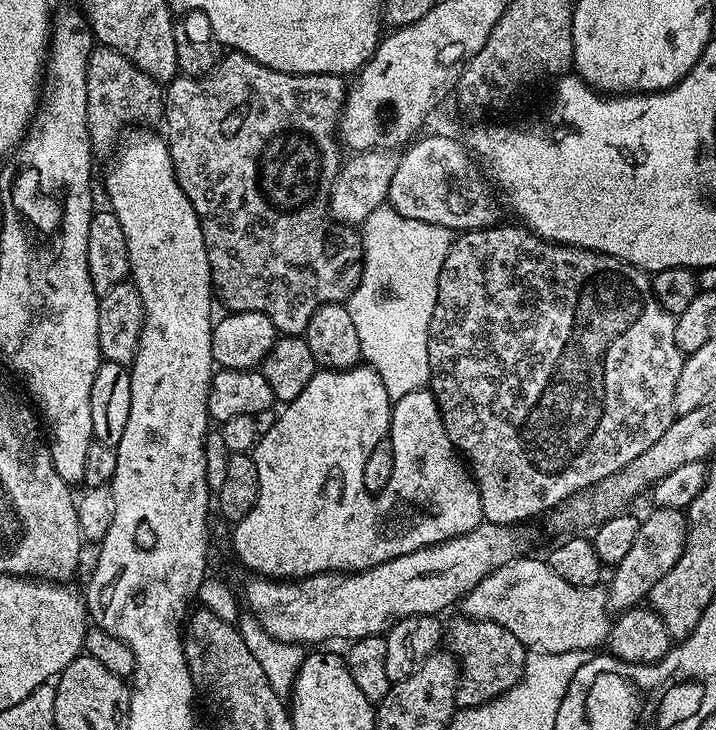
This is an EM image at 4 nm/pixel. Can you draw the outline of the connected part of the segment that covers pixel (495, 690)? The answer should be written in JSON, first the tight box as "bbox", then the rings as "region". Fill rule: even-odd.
{"bbox":[446,618,526,710],"region":[[[459,618],[452,625],[446,628],[446,644],[456,661],[460,664],[460,684],[456,688],[456,707],[463,710],[465,708],[476,708],[479,704],[488,704],[498,696],[503,696],[515,686],[524,673],[524,658],[526,649],[506,626],[498,626],[498,622],[489,620],[474,620],[471,618]]]}

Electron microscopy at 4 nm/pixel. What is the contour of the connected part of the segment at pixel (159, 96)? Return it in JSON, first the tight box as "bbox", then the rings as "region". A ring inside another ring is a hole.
{"bbox":[88,47,164,149],"region":[[[93,47],[88,59],[88,132],[92,135],[93,149],[108,148],[121,139],[120,131],[127,124],[156,126],[164,118],[164,92],[147,72],[138,70],[134,62],[118,54],[113,48]],[[117,139],[117,140],[116,140]],[[116,140],[116,141],[115,141]]]}

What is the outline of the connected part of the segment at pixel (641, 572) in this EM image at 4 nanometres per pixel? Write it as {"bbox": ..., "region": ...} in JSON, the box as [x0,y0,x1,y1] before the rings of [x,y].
{"bbox":[606,507,688,614],"region":[[[653,507],[652,513],[640,521],[638,538],[634,538],[634,546],[622,562],[615,565],[612,581],[606,584],[608,606],[613,613],[619,614],[627,609],[637,607],[654,590],[654,582],[666,575],[666,570],[674,567],[674,562],[684,549],[688,537],[688,517],[678,508]]]}

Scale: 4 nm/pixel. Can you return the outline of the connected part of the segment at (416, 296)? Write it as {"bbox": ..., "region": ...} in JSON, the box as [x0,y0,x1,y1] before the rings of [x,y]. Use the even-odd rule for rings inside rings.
{"bbox":[346,206,453,402],"region":[[[391,206],[376,208],[368,215],[368,219],[365,220],[362,225],[362,263],[364,269],[360,275],[358,286],[352,291],[351,296],[349,296],[346,301],[346,307],[351,320],[354,322],[354,326],[358,329],[358,342],[360,343],[360,354],[363,363],[376,371],[378,378],[382,378],[382,386],[386,386],[388,399],[393,402],[406,398],[406,394],[414,394],[429,387],[430,377],[432,375],[432,371],[430,370],[430,354],[428,353],[430,318],[434,314],[434,306],[436,305],[438,274],[442,270],[442,262],[446,262],[446,254],[452,248],[453,239],[453,229],[444,224],[431,224],[430,222],[422,222],[414,218],[406,218],[401,212],[397,212],[396,209]]]}

